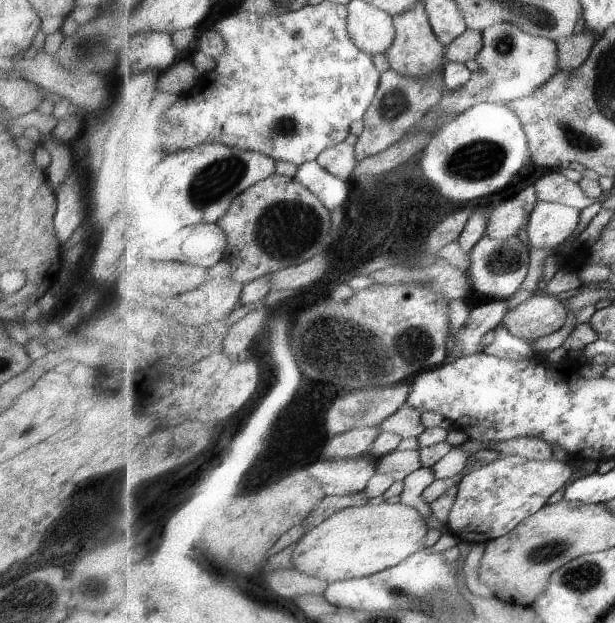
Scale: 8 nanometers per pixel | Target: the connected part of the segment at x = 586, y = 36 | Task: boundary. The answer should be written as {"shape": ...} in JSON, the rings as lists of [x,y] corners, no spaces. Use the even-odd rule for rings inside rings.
{"shape":[[[586,28],[581,34],[574,34],[560,42],[560,68],[565,70],[577,70],[581,68],[595,48],[595,38],[589,34]]]}

